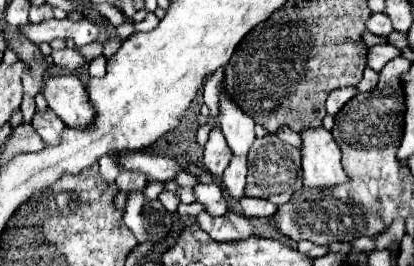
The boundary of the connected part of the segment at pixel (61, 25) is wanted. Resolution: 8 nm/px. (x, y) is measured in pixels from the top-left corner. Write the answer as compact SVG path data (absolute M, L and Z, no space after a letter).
M82 18L82 20L46 20L42 24L32 24L30 28L20 28L22 34L34 42L52 42L54 38L72 38L76 46L90 44L98 38L98 24Z

